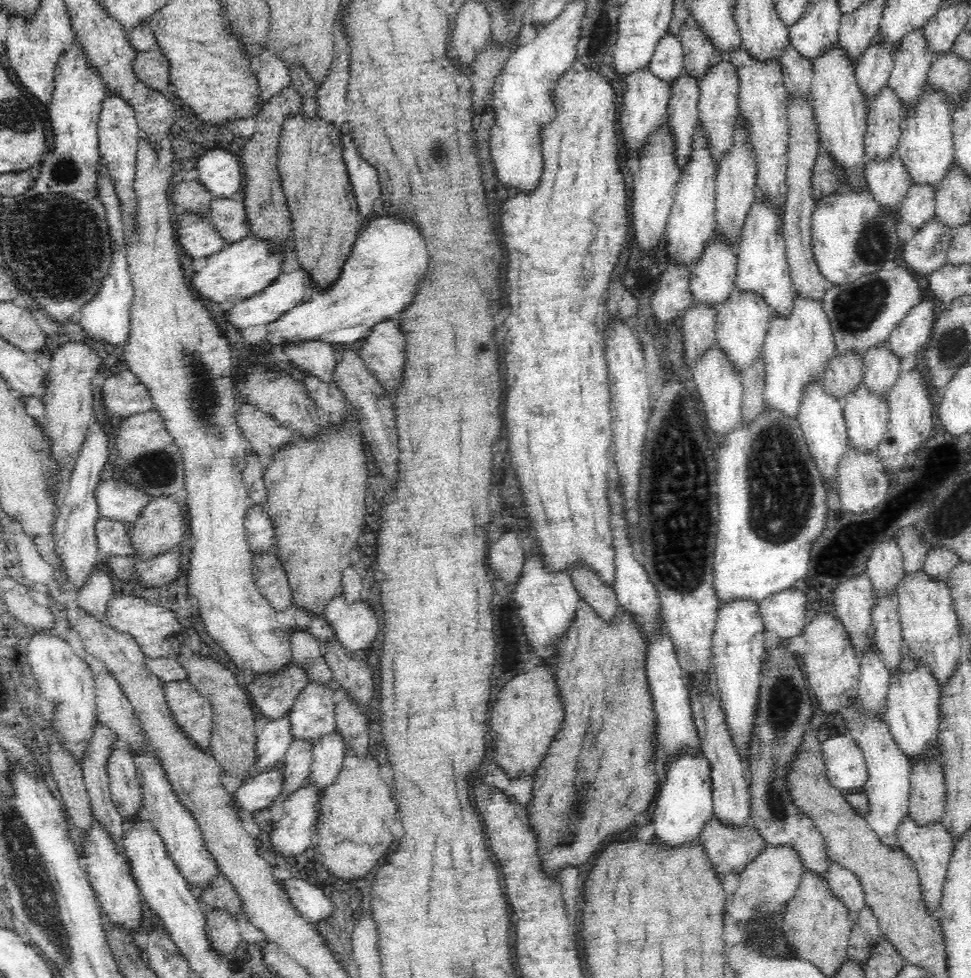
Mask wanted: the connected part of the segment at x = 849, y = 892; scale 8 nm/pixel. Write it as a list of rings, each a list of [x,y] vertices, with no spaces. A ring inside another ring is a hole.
[[[836,861],[828,863],[825,874],[832,891],[842,898],[855,918],[865,904],[865,893],[860,878],[850,868]]]

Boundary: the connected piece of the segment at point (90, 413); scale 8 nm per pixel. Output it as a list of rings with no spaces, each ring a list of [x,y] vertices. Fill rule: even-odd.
[[[69,336],[68,342],[60,344],[52,357],[51,367],[48,372],[48,390],[44,404],[46,406],[45,430],[53,438],[52,451],[55,452],[59,464],[64,461],[64,452],[79,454],[86,438],[86,432],[94,424],[94,388],[92,378],[100,374],[104,358],[98,354],[94,339],[76,340]]]

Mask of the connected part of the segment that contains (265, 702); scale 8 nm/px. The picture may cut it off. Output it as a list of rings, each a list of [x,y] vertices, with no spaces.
[[[290,660],[275,671],[254,675],[247,692],[254,706],[264,716],[263,721],[282,716],[291,710],[309,682],[308,669]]]

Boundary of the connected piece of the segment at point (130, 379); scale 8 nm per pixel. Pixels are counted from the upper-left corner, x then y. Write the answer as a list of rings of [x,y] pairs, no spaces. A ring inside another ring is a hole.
[[[122,370],[106,378],[102,392],[102,406],[108,417],[128,418],[155,409],[148,387],[132,370]]]

